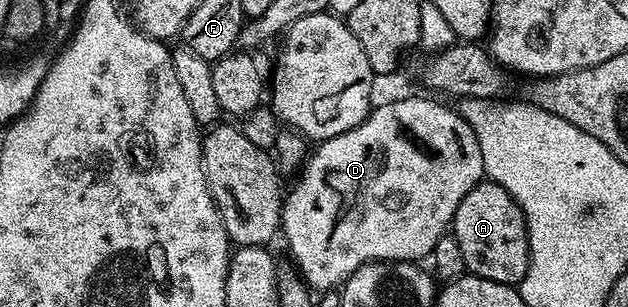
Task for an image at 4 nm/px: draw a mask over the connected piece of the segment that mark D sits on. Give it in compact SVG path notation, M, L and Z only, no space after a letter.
M422 96L377 105L360 126L321 141L315 148L300 169L294 192L285 193L280 229L281 235L286 235L293 267L314 290L337 289L360 266L373 260L418 262L421 256L429 257L436 242L453 225L464 194L484 180L484 158L470 123L461 111L453 112Z

